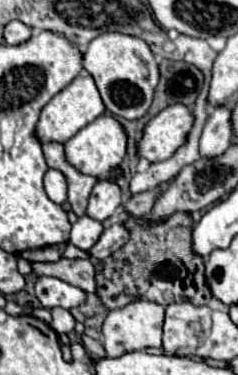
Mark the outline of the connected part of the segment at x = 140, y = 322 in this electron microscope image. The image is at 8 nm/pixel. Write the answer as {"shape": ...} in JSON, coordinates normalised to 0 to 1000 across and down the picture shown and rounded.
{"shape":[[[546,805],[521,821],[454,827],[429,859],[429,923],[454,949],[487,955],[521,939],[605,933],[622,923],[672,928],[681,917],[681,859],[689,859],[689,821],[655,805]]]}

